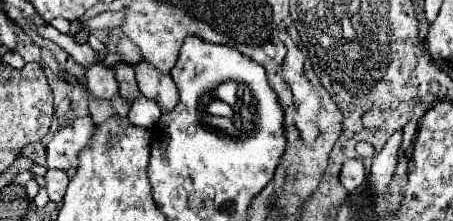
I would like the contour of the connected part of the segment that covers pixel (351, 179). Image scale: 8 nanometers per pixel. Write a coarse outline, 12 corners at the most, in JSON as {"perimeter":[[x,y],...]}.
{"perimeter":[[349,159],[341,167],[341,185],[359,187],[365,181],[363,163]]}

